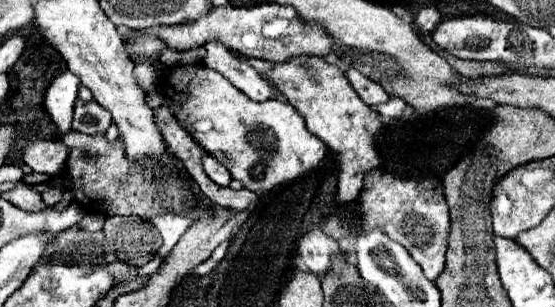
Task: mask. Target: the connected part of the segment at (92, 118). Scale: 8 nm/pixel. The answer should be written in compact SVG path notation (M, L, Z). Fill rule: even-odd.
M75 101L75 115L73 115L73 129L79 133L95 135L105 133L111 125L111 113L103 109L97 101Z

